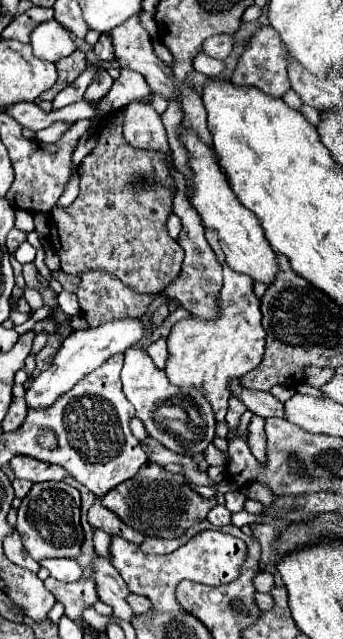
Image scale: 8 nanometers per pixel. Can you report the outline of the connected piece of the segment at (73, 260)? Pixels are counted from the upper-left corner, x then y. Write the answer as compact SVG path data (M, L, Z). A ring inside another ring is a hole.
M123 111L101 117L101 131L97 133L95 149L79 163L79 197L65 209L49 213L49 243L61 257L61 269L81 273L85 269L103 269L117 275L123 283L141 293L161 293L181 271L183 249L171 245L167 233L167 219L173 213L173 197L177 193L167 157L159 151L143 151L131 147L123 137Z

